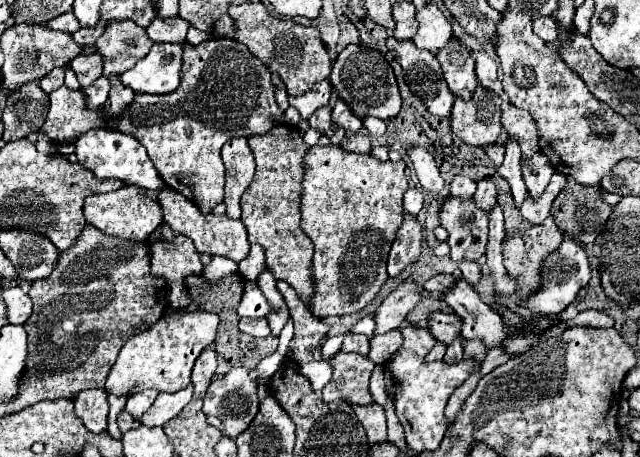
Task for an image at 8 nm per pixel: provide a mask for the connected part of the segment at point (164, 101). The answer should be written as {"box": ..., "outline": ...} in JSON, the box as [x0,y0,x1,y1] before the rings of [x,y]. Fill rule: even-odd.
{"box":[118,39,284,213],"outline":[[[208,39],[196,47],[184,43],[180,87],[166,95],[136,95],[134,103],[118,119],[118,131],[136,137],[148,151],[156,171],[168,183],[170,189],[182,193],[194,201],[202,213],[208,213],[224,199],[224,165],[220,159],[222,145],[232,137],[250,137],[270,131],[284,121],[284,113],[274,101],[272,73],[260,59],[256,59],[248,47],[236,39]]]}

